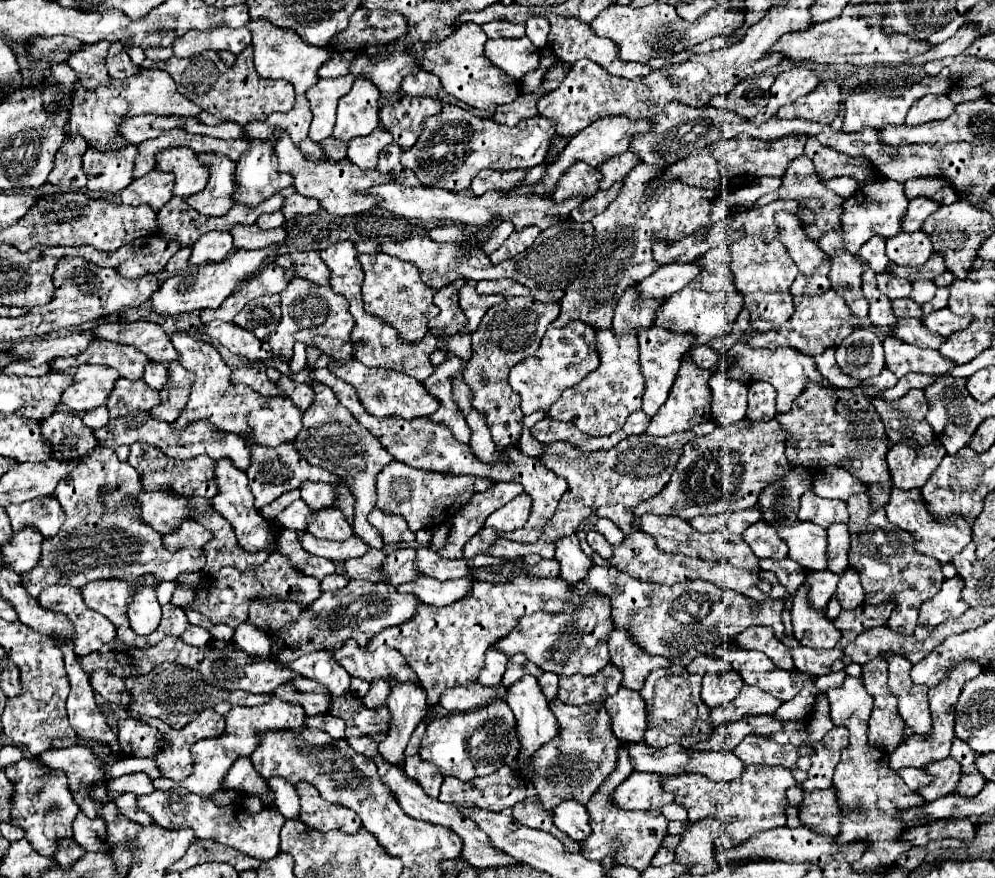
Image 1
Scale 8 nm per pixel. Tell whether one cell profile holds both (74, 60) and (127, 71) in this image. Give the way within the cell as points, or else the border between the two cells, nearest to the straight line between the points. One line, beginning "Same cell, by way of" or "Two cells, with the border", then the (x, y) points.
Two cells, with the border (111, 43), (111, 46), (109, 47), (109, 52), (107, 53), (107, 58), (105, 59), (105, 63), (107, 64), (109, 75), (112, 78)

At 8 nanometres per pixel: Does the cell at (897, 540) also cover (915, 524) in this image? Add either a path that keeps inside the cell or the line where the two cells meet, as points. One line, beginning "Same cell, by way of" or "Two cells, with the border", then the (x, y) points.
Two cells, with the border (885, 508), (887, 519), (893, 525), (900, 527), (903, 531), (913, 536), (915, 549), (921, 552), (921, 555), (928, 555), (936, 559)

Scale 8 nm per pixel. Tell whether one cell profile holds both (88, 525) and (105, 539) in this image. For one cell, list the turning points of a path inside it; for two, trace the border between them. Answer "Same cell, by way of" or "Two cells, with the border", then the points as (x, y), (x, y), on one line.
Same cell, by way of (94, 536)

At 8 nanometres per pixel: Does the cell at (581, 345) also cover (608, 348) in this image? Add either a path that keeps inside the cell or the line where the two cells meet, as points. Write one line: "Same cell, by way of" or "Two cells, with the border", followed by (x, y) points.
Two cells, with the border (549, 412), (551, 405), (557, 402), (563, 391), (574, 387), (589, 373), (592, 373), (599, 367), (600, 357), (596, 348), (595, 329)

